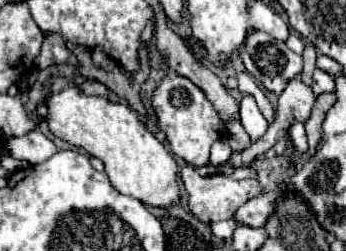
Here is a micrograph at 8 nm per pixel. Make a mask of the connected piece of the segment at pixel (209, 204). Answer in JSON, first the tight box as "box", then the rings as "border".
{"box":[180,167,260,223],"border":[[[184,167],[180,171],[184,189],[188,193],[188,207],[192,211],[192,215],[196,215],[200,221],[204,223],[216,223],[222,219],[230,219],[234,217],[234,213],[238,211],[238,207],[242,207],[248,199],[256,197],[260,193],[258,181],[256,179],[242,179],[242,181],[232,181],[224,175],[214,175],[214,177],[200,177],[198,171]]]}

